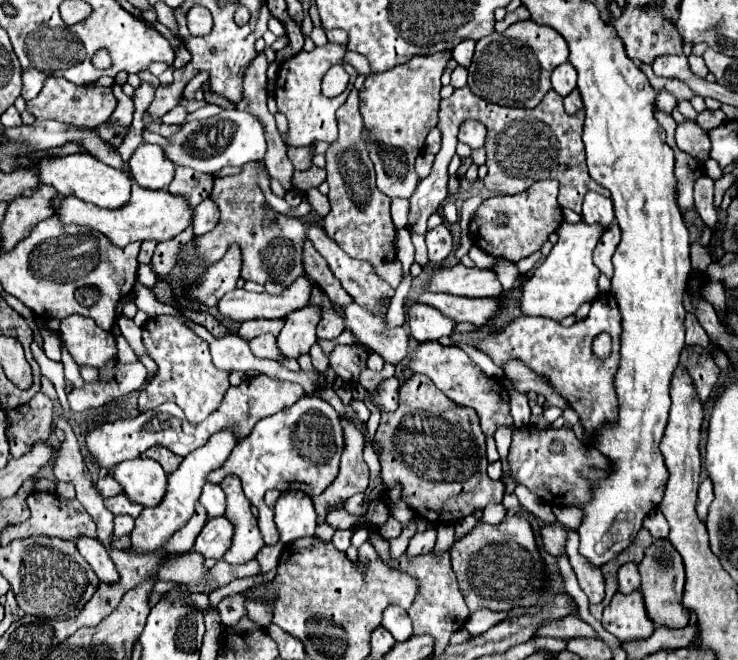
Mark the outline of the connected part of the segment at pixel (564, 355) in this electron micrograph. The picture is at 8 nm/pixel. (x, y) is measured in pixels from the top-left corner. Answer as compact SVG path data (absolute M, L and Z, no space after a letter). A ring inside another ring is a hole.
M606 293L592 303L590 315L584 321L576 321L572 327L562 327L558 321L546 317L520 317L504 331L492 333L480 341L478 349L484 351L498 367L504 367L504 363L514 357L524 361L532 371L548 377L550 385L580 415L586 435L594 437L598 427L616 421L616 393L612 379L620 359L620 321L622 319L616 299ZM600 333L608 333L612 337L612 353L606 359L598 359L592 353L592 341Z

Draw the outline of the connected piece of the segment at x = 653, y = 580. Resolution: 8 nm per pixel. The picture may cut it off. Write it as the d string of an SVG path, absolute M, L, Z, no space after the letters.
M656 539L646 551L644 559L638 565L642 585L640 593L644 597L644 607L648 611L648 617L654 625L670 627L670 629L682 629L690 621L690 611L682 605L684 595L684 563L680 559L680 553L672 547L668 539Z

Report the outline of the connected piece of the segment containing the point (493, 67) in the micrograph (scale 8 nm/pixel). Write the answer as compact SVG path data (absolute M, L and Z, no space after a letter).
M532 19L518 21L506 31L494 31L476 43L474 61L468 69L468 87L488 103L534 109L550 89L550 73L564 61L568 61L568 43L560 33Z

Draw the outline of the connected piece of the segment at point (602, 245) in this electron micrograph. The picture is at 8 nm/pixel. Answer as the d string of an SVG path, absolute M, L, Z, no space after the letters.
M612 223L606 233L600 237L600 243L594 249L594 265L610 279L612 277L612 255L620 241L620 227Z

